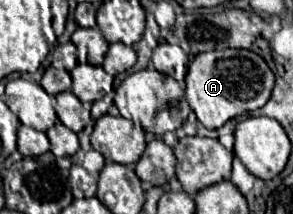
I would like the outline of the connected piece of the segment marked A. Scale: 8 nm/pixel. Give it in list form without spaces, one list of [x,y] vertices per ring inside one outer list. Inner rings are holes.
[[[222,49],[198,53],[188,65],[186,99],[206,129],[218,129],[228,119],[240,117],[268,103],[274,89],[274,73],[268,63],[248,49]]]

